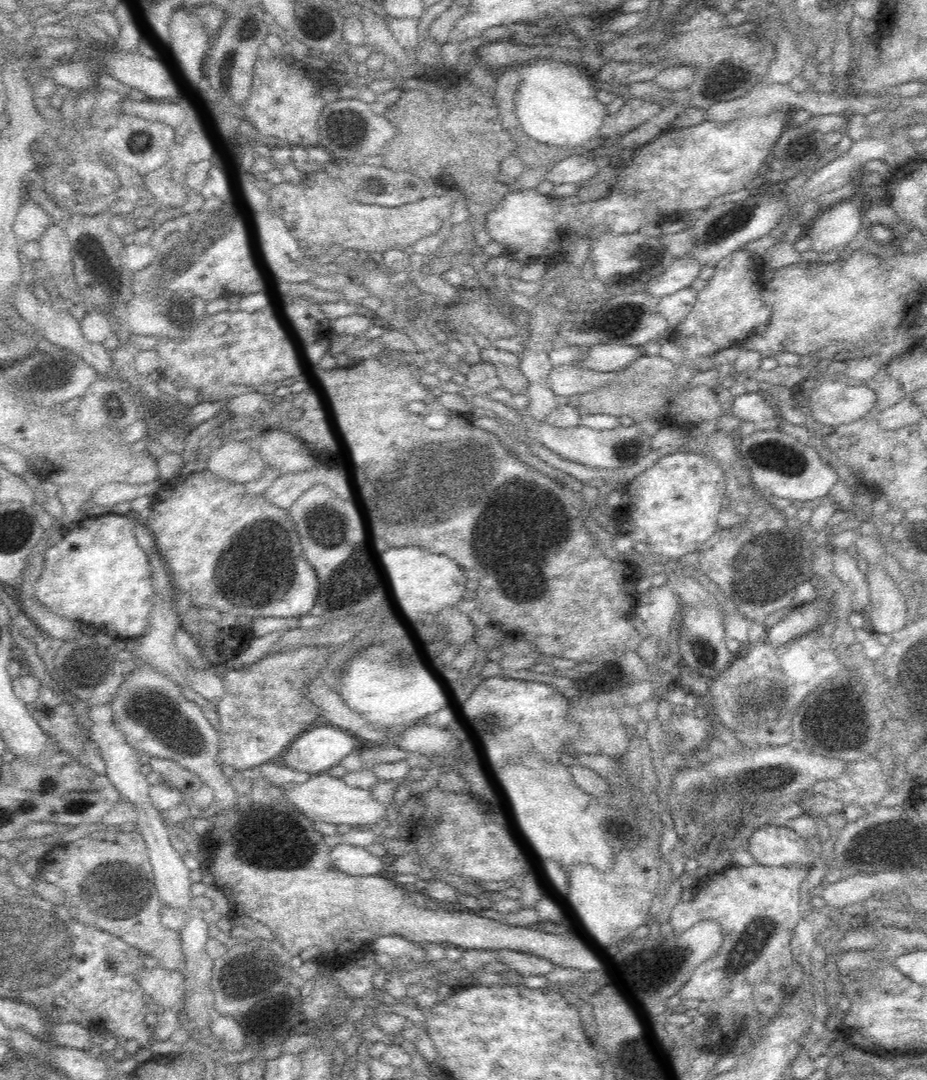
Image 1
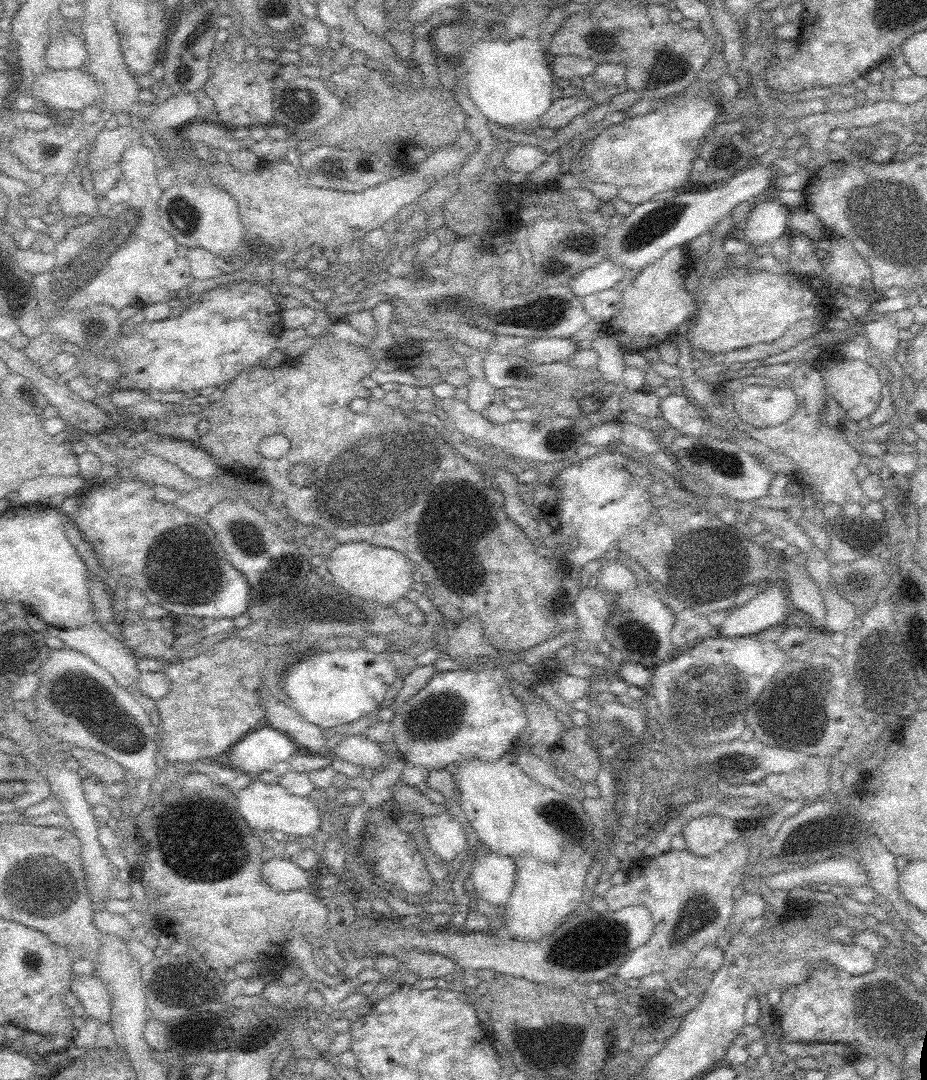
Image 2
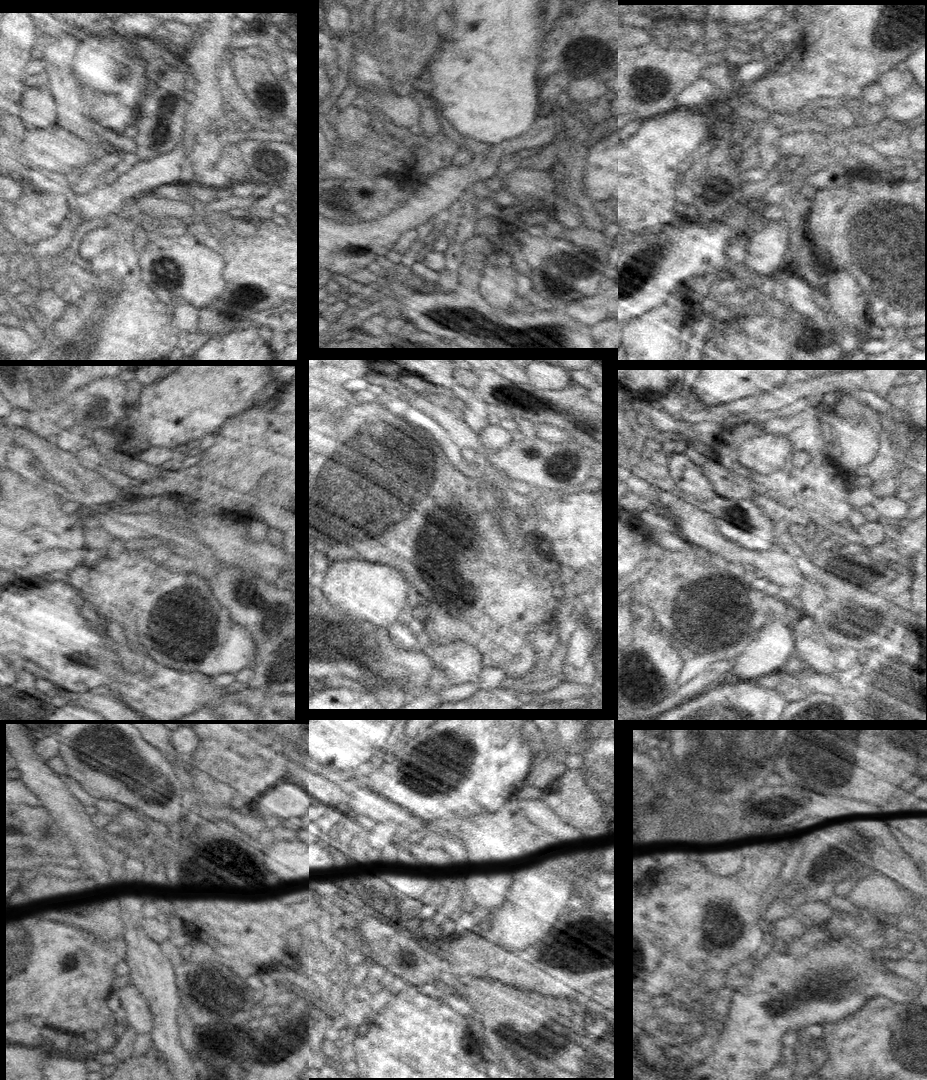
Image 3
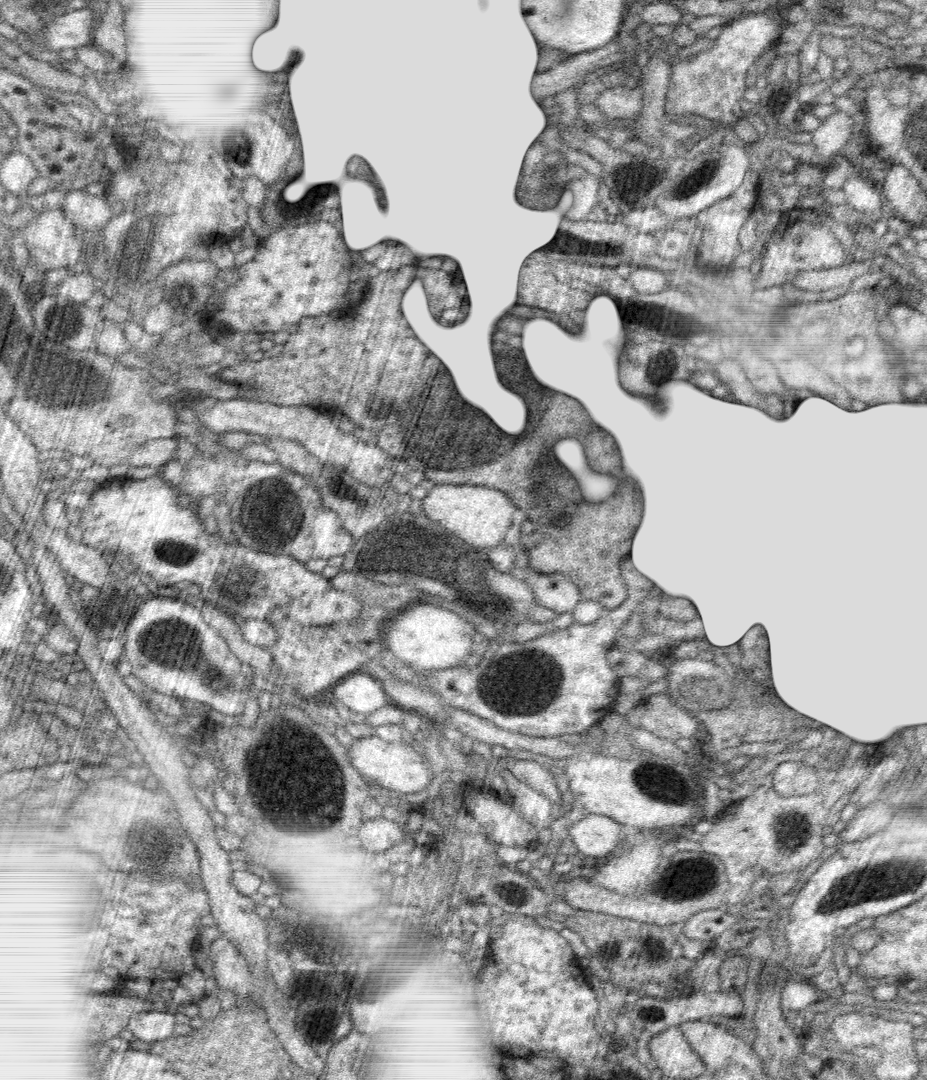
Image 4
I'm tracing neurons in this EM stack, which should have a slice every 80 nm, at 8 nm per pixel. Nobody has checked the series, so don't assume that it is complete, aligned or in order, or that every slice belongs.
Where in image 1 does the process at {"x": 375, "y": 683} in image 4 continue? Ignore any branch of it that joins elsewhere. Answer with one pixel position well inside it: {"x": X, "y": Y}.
{"x": 313, "y": 752}

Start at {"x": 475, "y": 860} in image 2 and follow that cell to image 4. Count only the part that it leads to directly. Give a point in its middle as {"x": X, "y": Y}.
{"x": 597, "y": 836}

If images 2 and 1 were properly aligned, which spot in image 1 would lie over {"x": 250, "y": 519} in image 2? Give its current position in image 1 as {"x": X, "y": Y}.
{"x": 332, "y": 507}

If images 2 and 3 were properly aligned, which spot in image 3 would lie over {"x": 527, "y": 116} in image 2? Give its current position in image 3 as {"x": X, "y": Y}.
{"x": 514, "y": 139}

